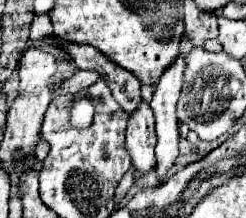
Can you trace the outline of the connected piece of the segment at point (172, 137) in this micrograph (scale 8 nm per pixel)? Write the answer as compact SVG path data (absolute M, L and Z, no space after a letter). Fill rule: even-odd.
M187 37L181 39L181 55L177 61L161 75L155 85L155 95L151 101L151 109L157 121L157 177L161 179L175 163L179 153L179 119L175 113L175 105L179 99L183 71L185 71L185 55L191 51L191 41Z

